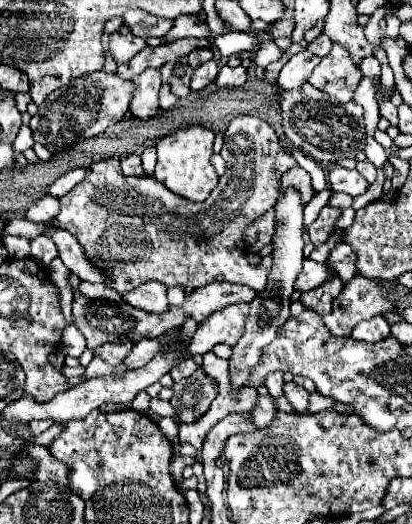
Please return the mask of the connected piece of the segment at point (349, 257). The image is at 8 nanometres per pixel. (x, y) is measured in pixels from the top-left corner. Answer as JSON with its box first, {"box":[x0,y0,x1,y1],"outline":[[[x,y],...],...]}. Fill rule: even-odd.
{"box":[327,243,355,281],"outline":[[[337,243],[327,257],[327,263],[343,281],[351,281],[355,277],[355,253],[345,243]]]}

